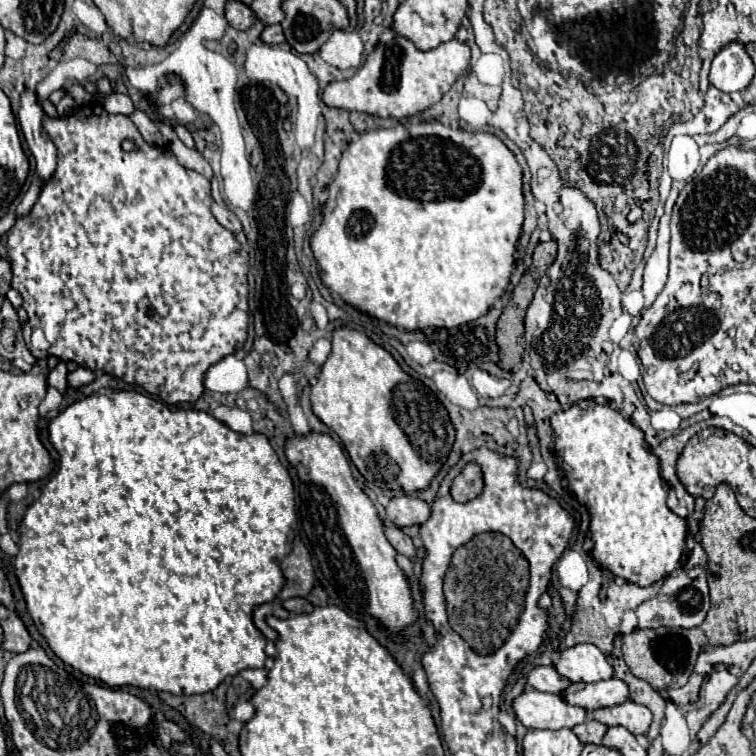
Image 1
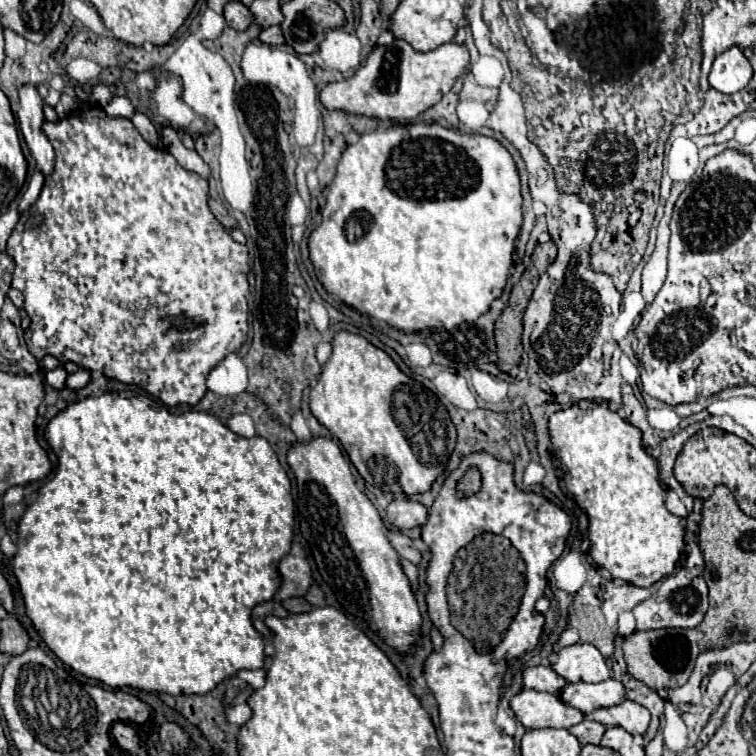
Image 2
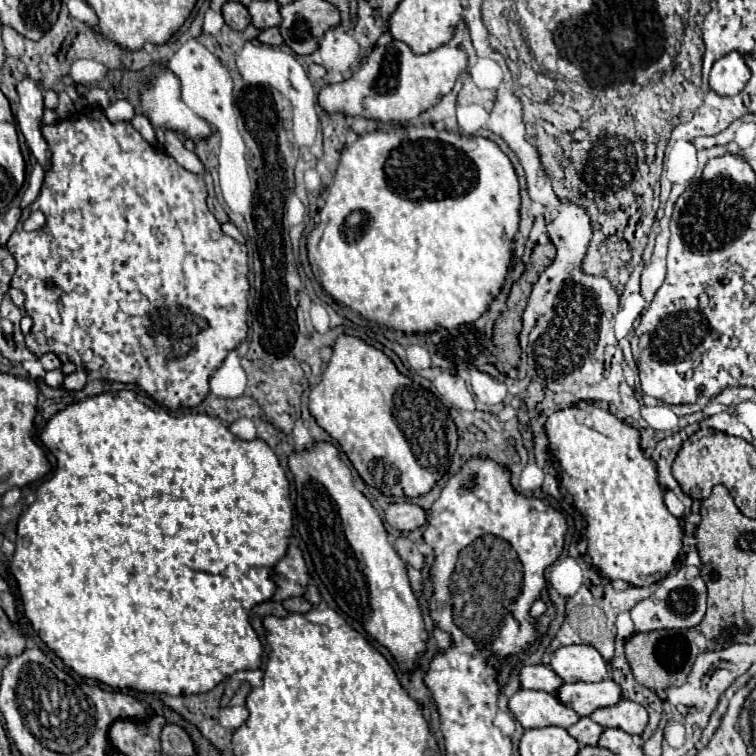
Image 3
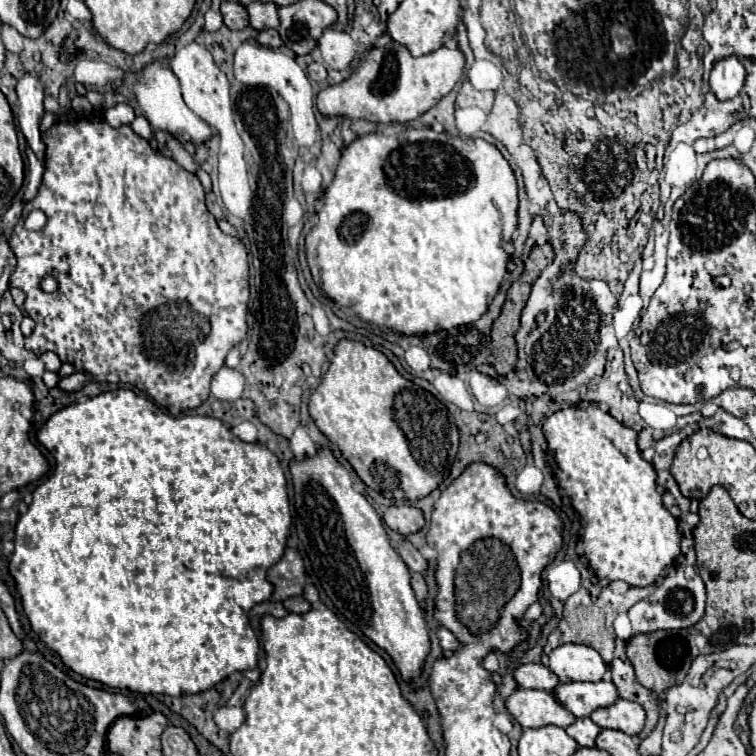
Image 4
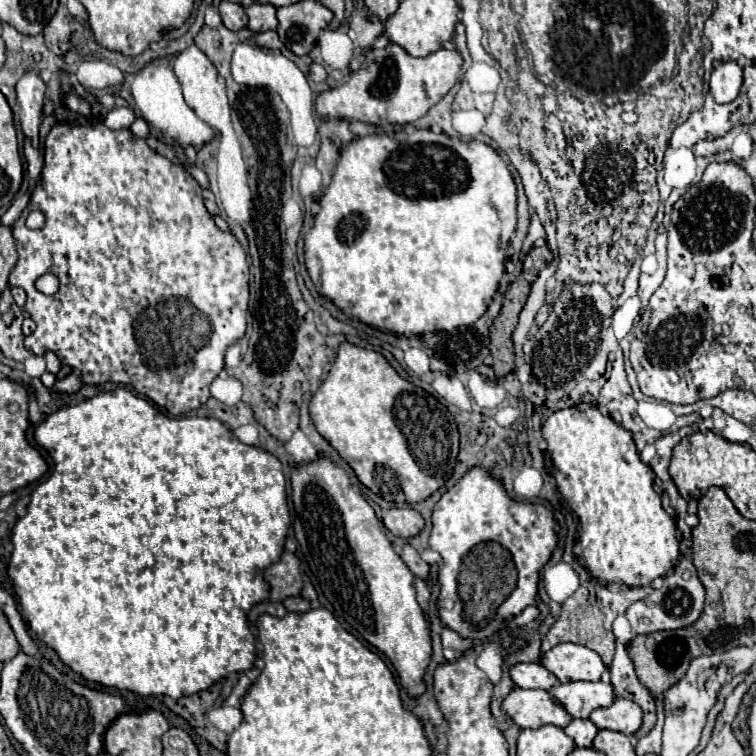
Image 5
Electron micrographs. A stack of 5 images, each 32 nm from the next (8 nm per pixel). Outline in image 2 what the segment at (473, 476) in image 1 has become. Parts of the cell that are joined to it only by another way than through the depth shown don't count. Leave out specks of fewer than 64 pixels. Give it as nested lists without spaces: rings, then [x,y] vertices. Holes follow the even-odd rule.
[[[468,470],[466,476],[458,482],[458,496],[466,496],[466,494],[474,494],[480,488],[480,476],[478,470]]]

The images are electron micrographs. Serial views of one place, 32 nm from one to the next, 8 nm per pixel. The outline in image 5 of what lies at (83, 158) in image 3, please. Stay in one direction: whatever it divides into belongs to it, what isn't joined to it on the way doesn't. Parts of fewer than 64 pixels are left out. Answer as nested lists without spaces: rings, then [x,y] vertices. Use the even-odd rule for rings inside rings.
[[[102,122],[94,126],[70,126],[70,124],[54,124],[50,134],[44,140],[46,152],[44,152],[44,168],[40,174],[40,182],[36,184],[32,198],[20,218],[14,222],[14,238],[18,246],[18,262],[10,272],[10,286],[22,286],[28,294],[28,300],[24,308],[30,312],[30,318],[36,322],[36,330],[26,336],[24,346],[34,354],[46,354],[54,352],[62,366],[70,366],[72,372],[76,372],[84,384],[104,384],[104,382],[116,382],[116,384],[128,384],[132,386],[140,396],[146,396],[160,408],[168,410],[172,416],[188,414],[210,398],[210,384],[212,380],[222,372],[224,368],[224,352],[230,344],[240,340],[246,332],[246,314],[248,314],[248,262],[242,246],[238,240],[222,232],[214,222],[208,210],[204,208],[200,186],[198,182],[182,168],[172,164],[168,158],[154,152],[144,140],[132,138],[130,130],[110,130]],[[32,210],[40,210],[46,216],[46,224],[40,230],[26,228],[26,218]],[[46,272],[52,272],[60,280],[60,288],[56,294],[46,296],[40,294],[34,288],[34,280]]]

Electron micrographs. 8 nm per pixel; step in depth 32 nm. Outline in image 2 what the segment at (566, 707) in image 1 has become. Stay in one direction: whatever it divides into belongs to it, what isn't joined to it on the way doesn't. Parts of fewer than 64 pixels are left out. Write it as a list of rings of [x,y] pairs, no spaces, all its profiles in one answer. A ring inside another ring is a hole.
[[[520,690],[512,700],[510,708],[522,726],[528,728],[570,728],[584,716],[576,708],[562,704],[562,700],[548,692]]]

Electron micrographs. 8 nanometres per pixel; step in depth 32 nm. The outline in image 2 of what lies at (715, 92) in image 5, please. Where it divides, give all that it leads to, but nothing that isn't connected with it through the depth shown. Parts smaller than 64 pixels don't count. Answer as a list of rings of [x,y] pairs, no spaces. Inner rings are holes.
[[[730,48],[720,54],[710,70],[710,86],[722,94],[736,94],[746,88],[752,78],[752,68],[740,48]]]

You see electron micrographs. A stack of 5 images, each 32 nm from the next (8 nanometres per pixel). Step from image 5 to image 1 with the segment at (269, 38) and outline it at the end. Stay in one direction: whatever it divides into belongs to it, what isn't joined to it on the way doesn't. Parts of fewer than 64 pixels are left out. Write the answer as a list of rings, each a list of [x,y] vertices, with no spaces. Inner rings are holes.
[[[280,24],[266,26],[266,28],[264,28],[264,32],[260,34],[260,40],[262,40],[262,42],[266,42],[266,44],[282,44],[282,42],[284,42],[284,34],[282,34]]]

